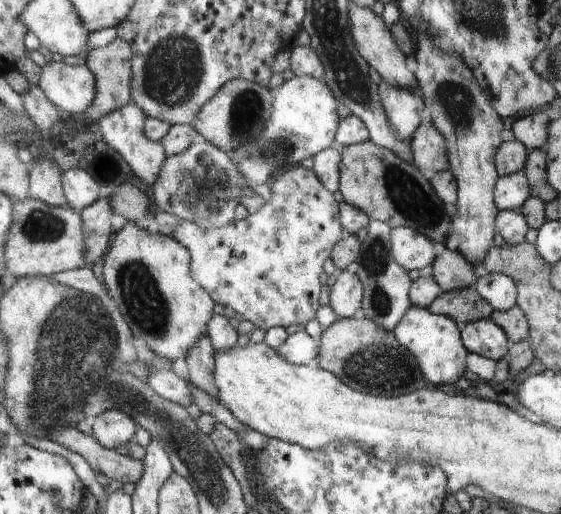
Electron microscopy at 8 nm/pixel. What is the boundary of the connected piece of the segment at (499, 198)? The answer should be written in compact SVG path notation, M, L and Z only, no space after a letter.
M525 170L498 178L497 186L494 188L494 201L499 211L521 210L530 190Z

